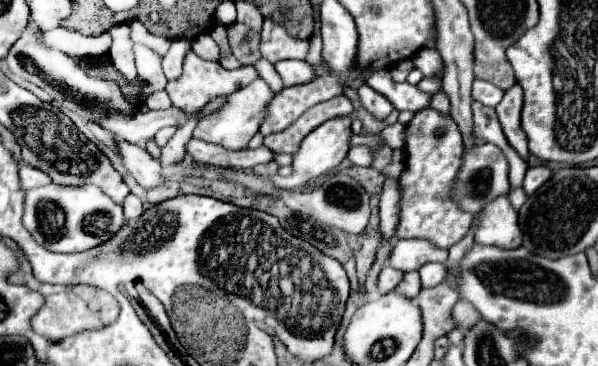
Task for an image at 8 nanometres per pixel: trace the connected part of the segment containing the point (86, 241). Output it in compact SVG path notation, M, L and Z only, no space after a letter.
M48 184L26 192L22 222L38 244L52 252L84 252L108 242L122 226L122 206L112 202L96 186L58 186Z

